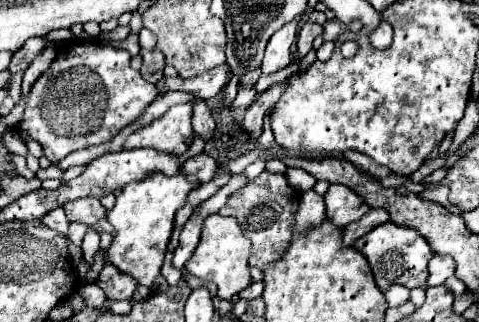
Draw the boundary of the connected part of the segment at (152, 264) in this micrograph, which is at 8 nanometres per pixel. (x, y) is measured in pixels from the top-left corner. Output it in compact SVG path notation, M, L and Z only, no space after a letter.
M151 177L151 181L137 181L125 185L117 197L115 207L107 213L107 221L113 225L115 235L107 249L101 249L103 261L115 265L121 273L135 273L135 279L151 287L161 271L167 245L173 231L173 217L179 207L187 201L187 193L199 185L187 183L185 177Z

